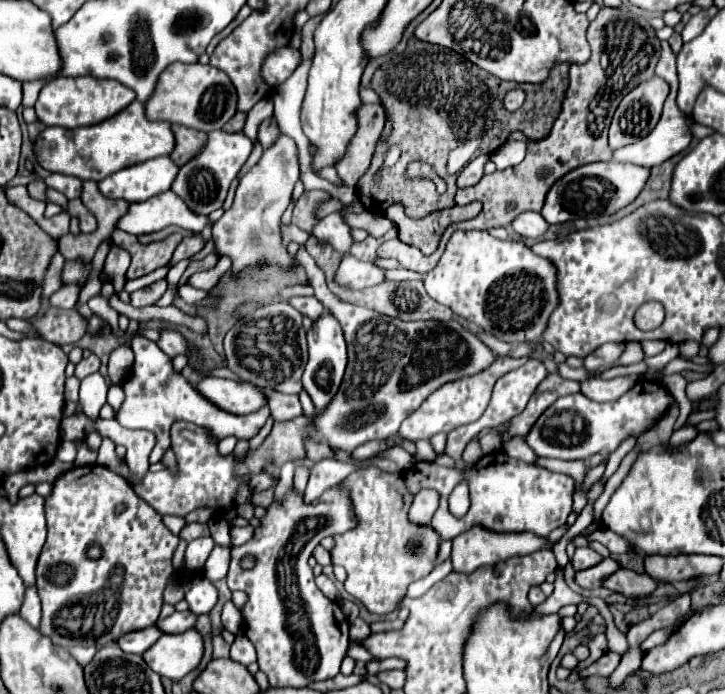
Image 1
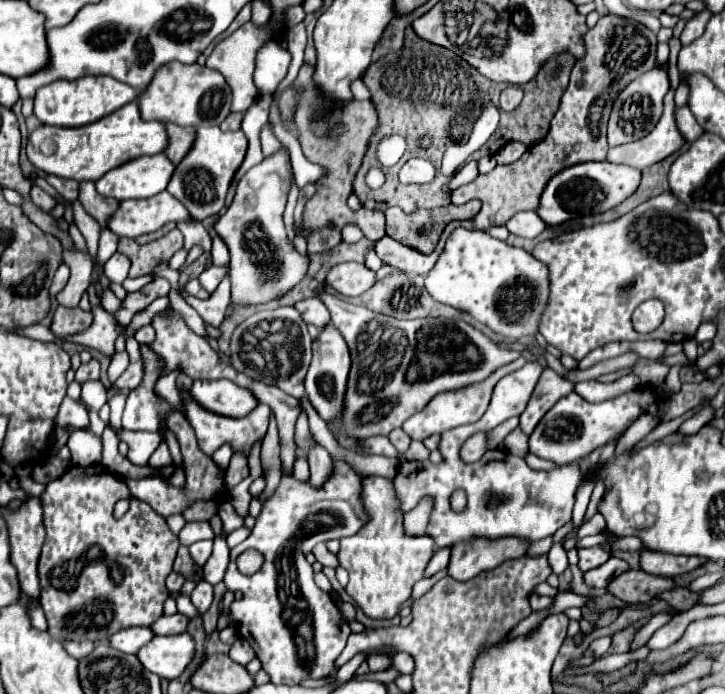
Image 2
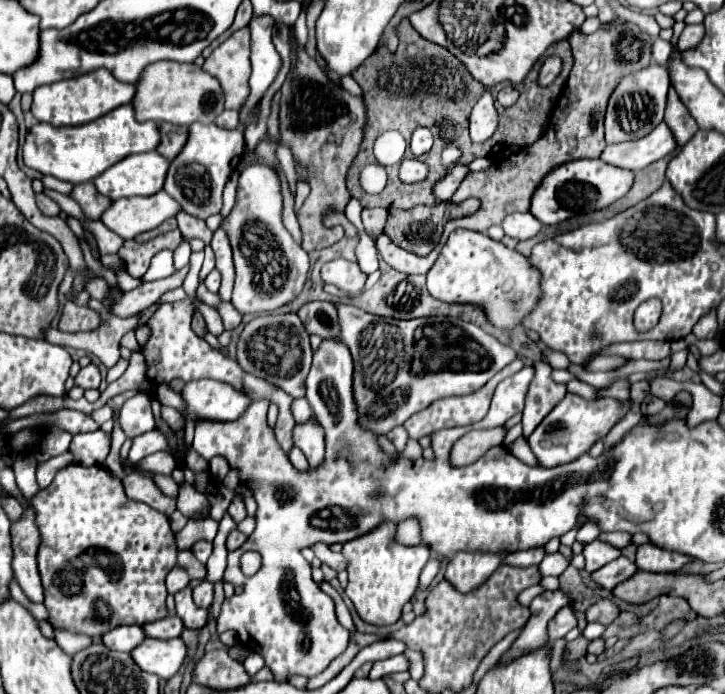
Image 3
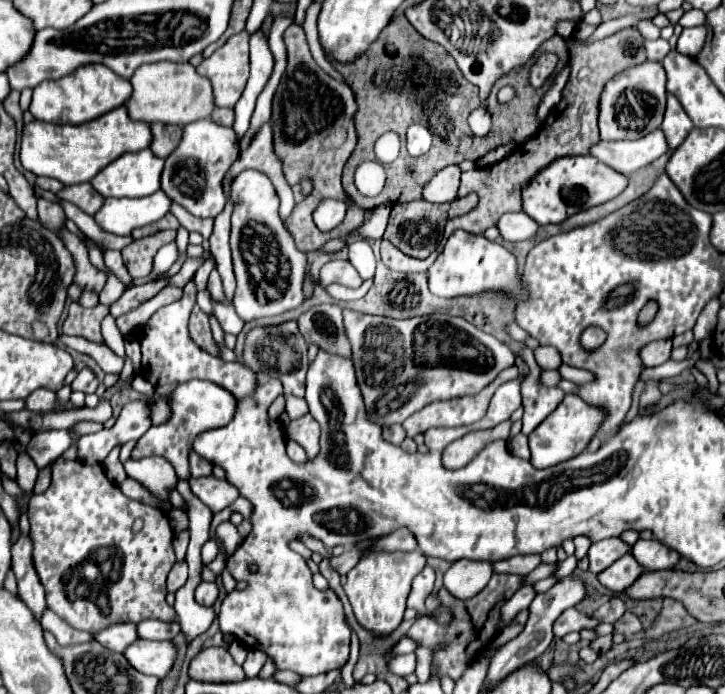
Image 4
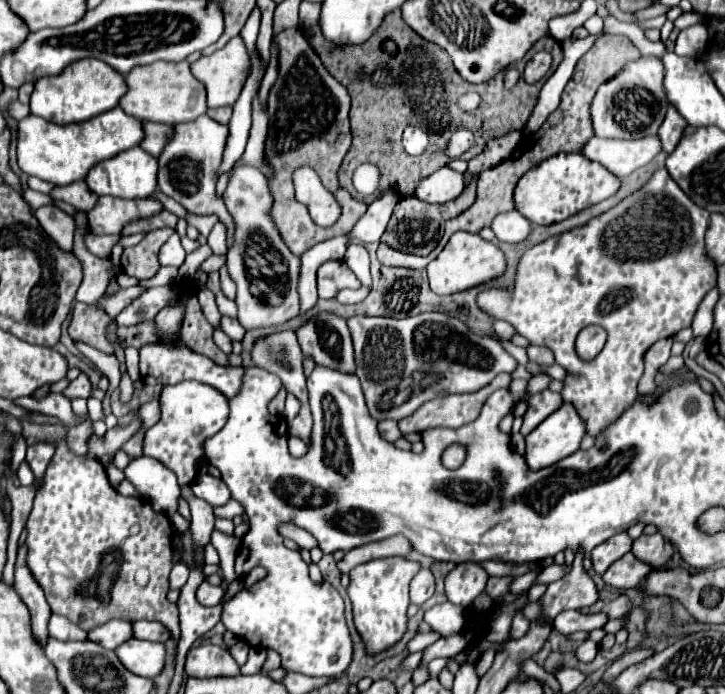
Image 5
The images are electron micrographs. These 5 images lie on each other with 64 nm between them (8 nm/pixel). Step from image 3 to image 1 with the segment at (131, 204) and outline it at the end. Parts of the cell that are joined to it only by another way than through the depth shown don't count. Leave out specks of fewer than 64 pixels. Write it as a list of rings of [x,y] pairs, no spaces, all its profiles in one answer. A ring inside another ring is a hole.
[[[168,190],[160,196],[154,196],[152,200],[130,204],[128,212],[118,220],[116,228],[140,236],[158,232],[170,224],[176,224],[184,230],[190,228],[194,232],[200,232],[208,224],[208,218],[190,212],[184,200],[180,200],[172,190]]]

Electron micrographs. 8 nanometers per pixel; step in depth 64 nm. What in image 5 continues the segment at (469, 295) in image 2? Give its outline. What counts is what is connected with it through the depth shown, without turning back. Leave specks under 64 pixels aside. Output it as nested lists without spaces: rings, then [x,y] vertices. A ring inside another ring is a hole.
[[[456,232],[450,236],[446,248],[426,266],[426,272],[428,272],[430,288],[436,294],[456,294],[456,292],[468,290],[476,284],[482,284],[490,278],[500,276],[504,272],[504,266],[506,266],[504,254],[498,246],[482,240],[478,234]]]

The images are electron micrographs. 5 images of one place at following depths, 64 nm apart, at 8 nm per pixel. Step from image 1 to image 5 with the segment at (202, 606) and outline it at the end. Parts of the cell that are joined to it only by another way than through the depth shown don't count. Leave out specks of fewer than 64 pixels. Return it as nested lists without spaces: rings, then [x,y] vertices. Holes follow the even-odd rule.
[[[206,580],[198,586],[198,592],[196,592],[198,602],[204,604],[204,606],[216,606],[222,600],[222,596],[224,596],[224,588],[222,586],[212,586]]]

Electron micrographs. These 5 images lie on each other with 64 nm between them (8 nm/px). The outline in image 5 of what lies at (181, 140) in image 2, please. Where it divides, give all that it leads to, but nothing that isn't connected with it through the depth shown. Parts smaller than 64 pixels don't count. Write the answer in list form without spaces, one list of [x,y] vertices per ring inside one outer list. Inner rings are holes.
[[[144,122],[144,140],[140,144],[142,150],[146,150],[152,156],[158,156],[166,142],[172,136],[172,126],[168,124],[156,124],[156,122]]]

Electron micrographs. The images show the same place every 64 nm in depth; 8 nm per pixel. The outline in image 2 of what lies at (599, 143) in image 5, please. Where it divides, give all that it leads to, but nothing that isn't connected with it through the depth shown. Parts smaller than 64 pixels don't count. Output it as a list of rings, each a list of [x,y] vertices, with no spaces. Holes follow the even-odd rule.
[[[670,90],[664,100],[664,114],[662,114],[660,122],[656,124],[656,128],[648,136],[644,136],[636,142],[610,148],[606,160],[612,164],[626,164],[626,166],[644,170],[644,168],[664,160],[666,156],[674,154],[676,150],[680,150],[684,144],[684,138],[676,128],[674,108],[676,108],[674,92]]]

